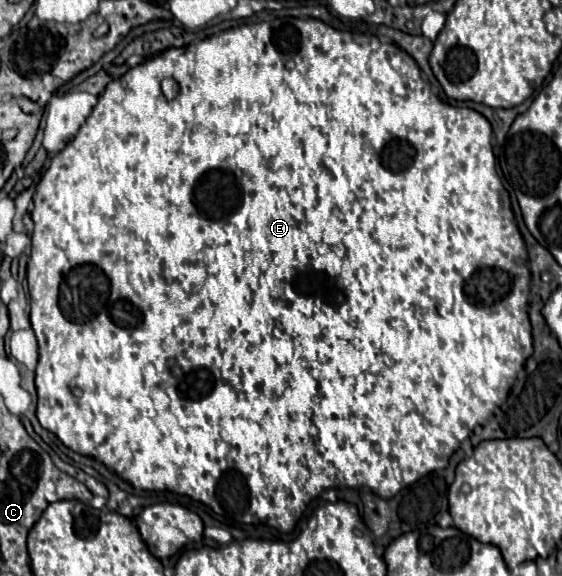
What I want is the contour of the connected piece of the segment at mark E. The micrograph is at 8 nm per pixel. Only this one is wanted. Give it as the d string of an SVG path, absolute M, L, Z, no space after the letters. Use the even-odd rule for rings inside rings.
M287 18L285 22L271 26L269 22L261 24L243 24L231 30L225 30L217 36L205 38L197 44L189 44L183 48L167 48L151 60L129 68L119 80L107 84L105 94L101 92L97 106L85 120L83 128L79 128L77 136L53 156L47 172L37 184L33 196L33 248L29 258L27 282L31 294L31 328L35 330L39 347L37 370L35 370L35 388L37 388L37 418L41 426L71 448L77 454L91 456L105 466L111 466L123 480L131 482L137 490L169 490L175 494L189 496L193 500L203 502L215 514L233 518L237 522L253 524L255 518L273 526L281 532L293 530L299 516L311 498L329 488L361 488L367 486L375 494L383 498L395 496L407 484L441 470L447 466L451 454L459 448L459 444L471 436L473 428L483 422L483 412L489 414L489 408L495 410L501 406L505 396L509 394L517 372L523 368L525 360L533 352L533 336L531 324L527 316L527 298L529 298L529 268L527 268L527 248L521 238L521 232L515 224L515 216L511 210L511 200L507 190L503 188L497 172L495 172L495 156L491 148L491 124L489 120L471 110L471 108L453 108L441 102L429 88L427 82L421 80L421 70L417 62L399 46L382 42L377 37L353 32L339 32L327 26L321 20L307 18ZM175 78L179 84L179 94L173 100L167 100L161 92L161 80Z

